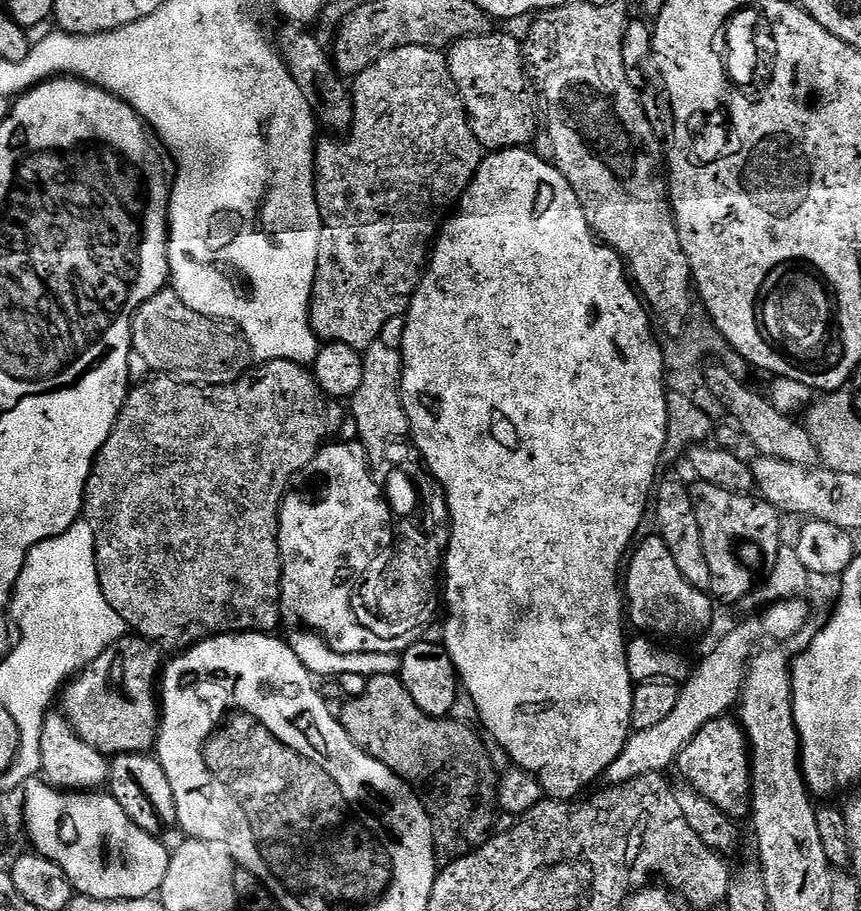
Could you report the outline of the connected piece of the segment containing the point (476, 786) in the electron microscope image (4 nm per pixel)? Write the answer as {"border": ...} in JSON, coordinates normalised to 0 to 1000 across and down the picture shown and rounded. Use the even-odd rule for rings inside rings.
{"border":[[[463,741],[434,742],[424,751],[427,752],[419,764],[411,765],[400,778],[394,778],[395,796],[426,830],[433,830],[439,836],[447,839],[488,875],[492,890],[502,900],[502,923],[506,925],[508,941],[512,945],[524,946],[533,940],[546,939],[573,917],[571,908],[576,905],[576,896],[578,897],[578,843],[571,840],[571,830],[562,818],[563,809],[556,804],[557,809],[552,798],[533,796],[521,788],[505,790],[490,784],[481,766],[476,766],[476,762],[467,753]]]}

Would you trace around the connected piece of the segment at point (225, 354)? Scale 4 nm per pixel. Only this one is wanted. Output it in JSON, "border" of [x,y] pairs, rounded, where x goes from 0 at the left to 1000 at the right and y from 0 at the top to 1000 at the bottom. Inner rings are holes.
{"border":[[[192,318],[179,323],[179,327],[171,329],[156,345],[153,350],[153,384],[159,392],[167,394],[167,400],[181,411],[189,411],[201,415],[226,415],[233,423],[271,422],[289,407],[290,383],[288,373],[279,361],[272,359],[266,351],[250,351],[243,347],[230,345],[207,327],[207,323]]]}

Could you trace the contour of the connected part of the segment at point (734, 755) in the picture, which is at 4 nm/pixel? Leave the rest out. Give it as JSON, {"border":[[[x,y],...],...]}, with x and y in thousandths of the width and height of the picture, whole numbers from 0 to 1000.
{"border":[[[837,788],[815,797],[790,825],[787,844],[793,855],[851,898],[871,891],[871,822],[863,799],[854,789]]]}

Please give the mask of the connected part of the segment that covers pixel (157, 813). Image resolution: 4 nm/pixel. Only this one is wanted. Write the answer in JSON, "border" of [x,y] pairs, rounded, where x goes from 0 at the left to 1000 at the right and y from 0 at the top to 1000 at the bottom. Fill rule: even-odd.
{"border":[[[148,825],[129,831],[123,865],[137,885],[142,885],[142,889],[146,889],[149,897],[165,911],[181,915],[189,905],[195,909],[206,908],[202,867],[197,867],[197,854],[193,854],[193,845],[188,845],[180,829]]]}

